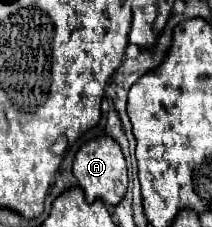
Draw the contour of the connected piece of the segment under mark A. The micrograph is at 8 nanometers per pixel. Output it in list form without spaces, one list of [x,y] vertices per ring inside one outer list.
[[[101,136],[97,140],[87,142],[73,160],[73,176],[79,182],[79,188],[85,192],[87,202],[101,200],[107,206],[115,206],[123,200],[127,192],[127,166],[119,144],[111,136]]]

